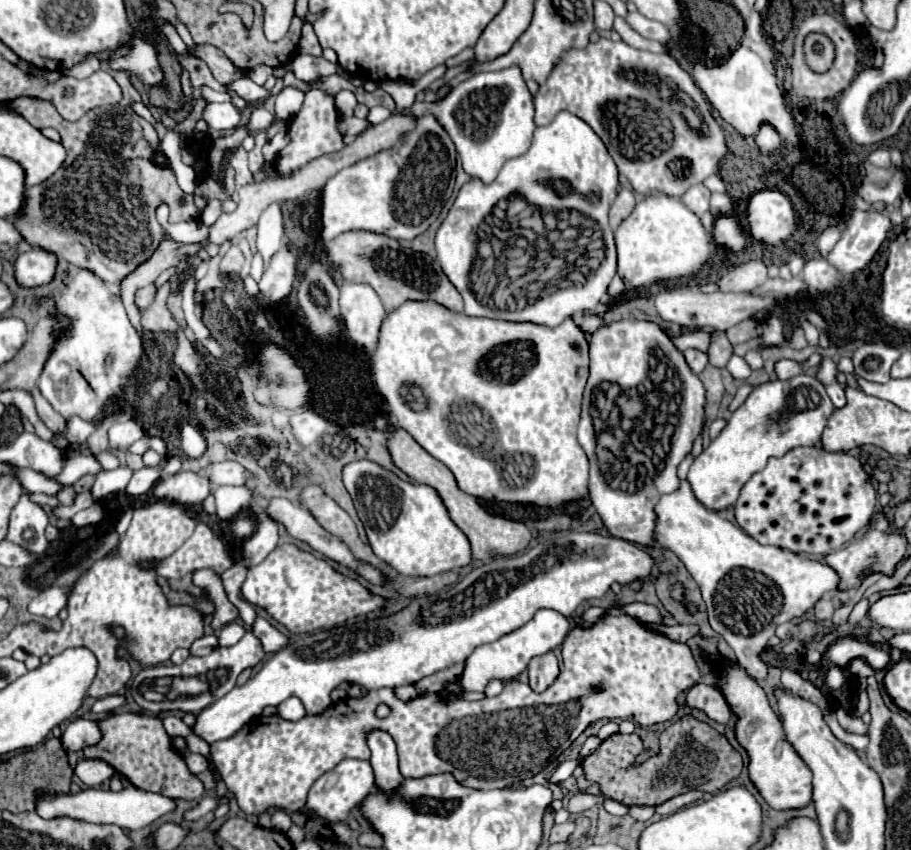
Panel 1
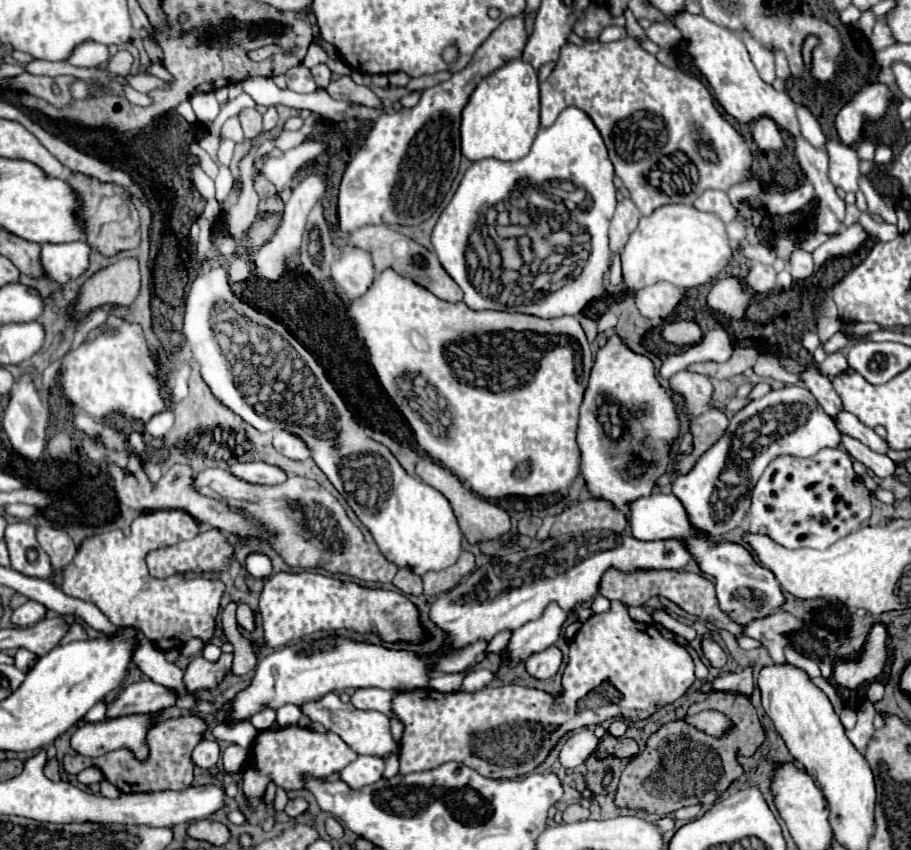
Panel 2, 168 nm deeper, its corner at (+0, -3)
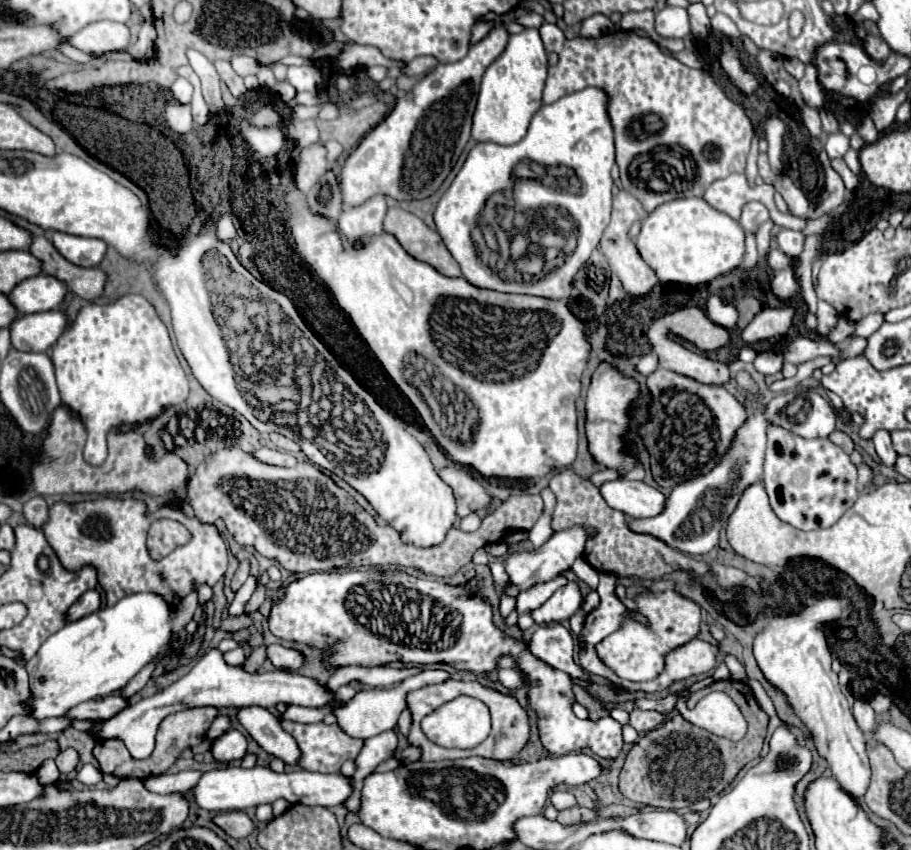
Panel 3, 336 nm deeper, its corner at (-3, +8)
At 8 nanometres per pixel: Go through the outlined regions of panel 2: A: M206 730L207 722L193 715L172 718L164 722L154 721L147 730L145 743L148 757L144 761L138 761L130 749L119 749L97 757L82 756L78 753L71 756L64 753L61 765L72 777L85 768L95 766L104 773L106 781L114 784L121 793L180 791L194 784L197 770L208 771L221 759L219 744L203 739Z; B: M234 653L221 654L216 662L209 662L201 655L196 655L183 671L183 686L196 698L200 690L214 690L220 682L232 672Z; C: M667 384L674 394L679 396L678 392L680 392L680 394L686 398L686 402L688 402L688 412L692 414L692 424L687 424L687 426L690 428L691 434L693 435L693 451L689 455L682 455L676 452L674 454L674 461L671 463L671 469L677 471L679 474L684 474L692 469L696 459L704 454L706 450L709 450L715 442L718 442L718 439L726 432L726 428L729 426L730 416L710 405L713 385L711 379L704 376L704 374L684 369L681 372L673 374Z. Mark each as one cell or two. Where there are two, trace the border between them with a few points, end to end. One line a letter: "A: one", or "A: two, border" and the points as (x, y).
A: two, border (203, 739), (193, 748), (190, 754), (190, 759), (196, 770)
B: one
C: one

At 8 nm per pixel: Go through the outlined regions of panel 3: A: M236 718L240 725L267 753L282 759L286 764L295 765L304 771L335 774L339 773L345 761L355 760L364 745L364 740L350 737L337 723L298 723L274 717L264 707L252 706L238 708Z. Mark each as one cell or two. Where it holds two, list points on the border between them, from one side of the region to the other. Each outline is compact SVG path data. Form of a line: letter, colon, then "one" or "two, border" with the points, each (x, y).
A: two, border (280, 718), (280, 726), (296, 743), (299, 752), (297, 766)

